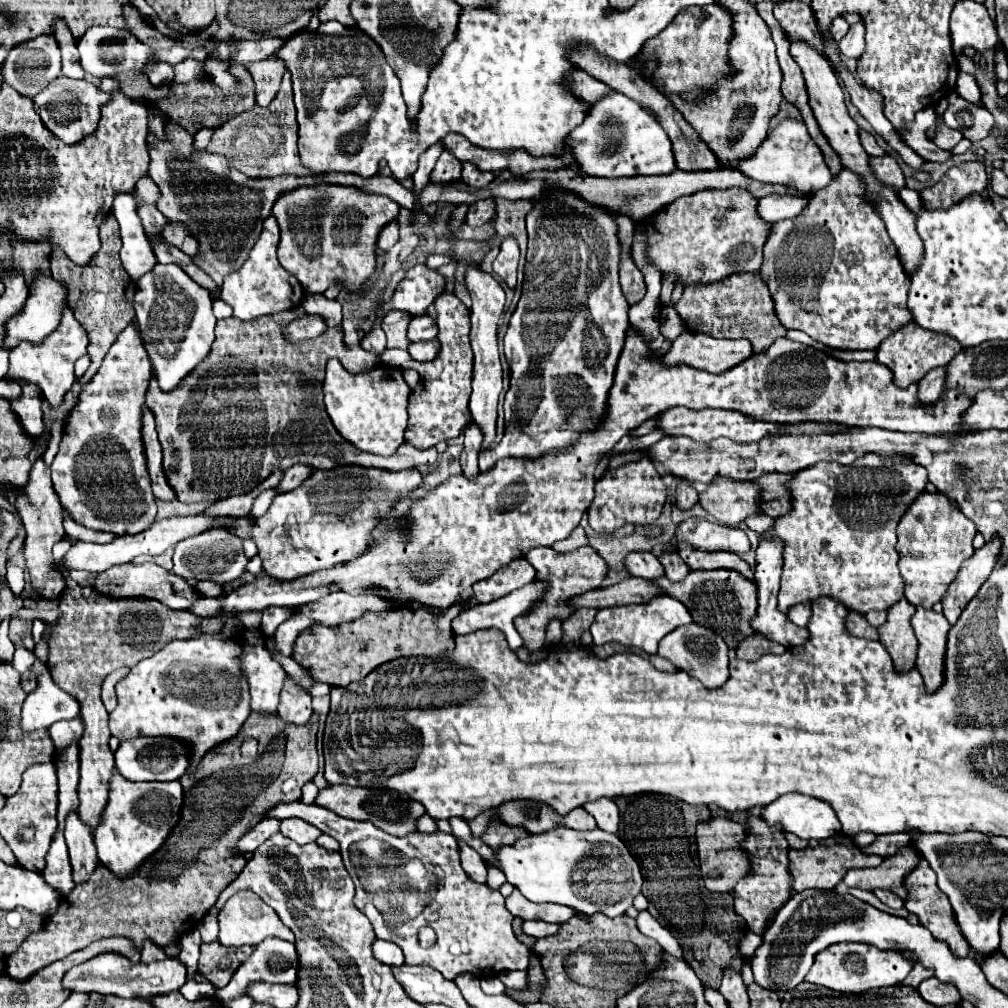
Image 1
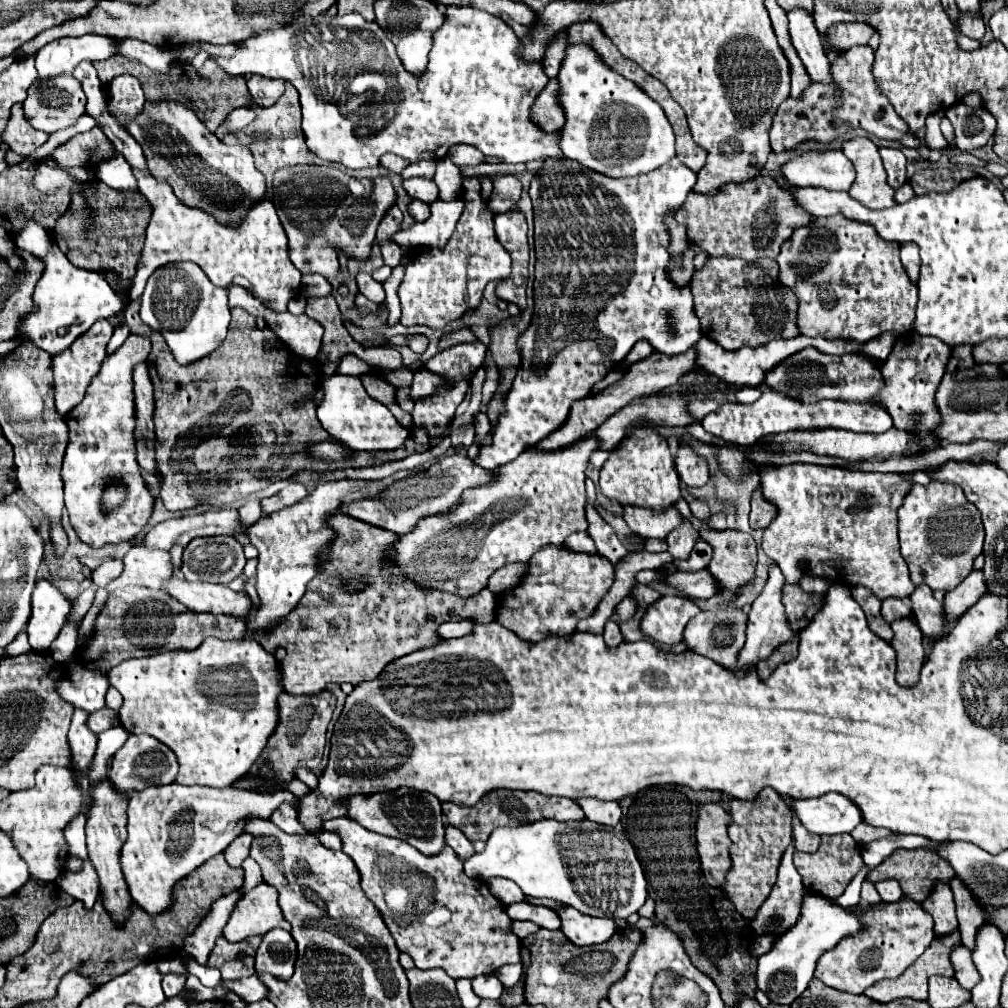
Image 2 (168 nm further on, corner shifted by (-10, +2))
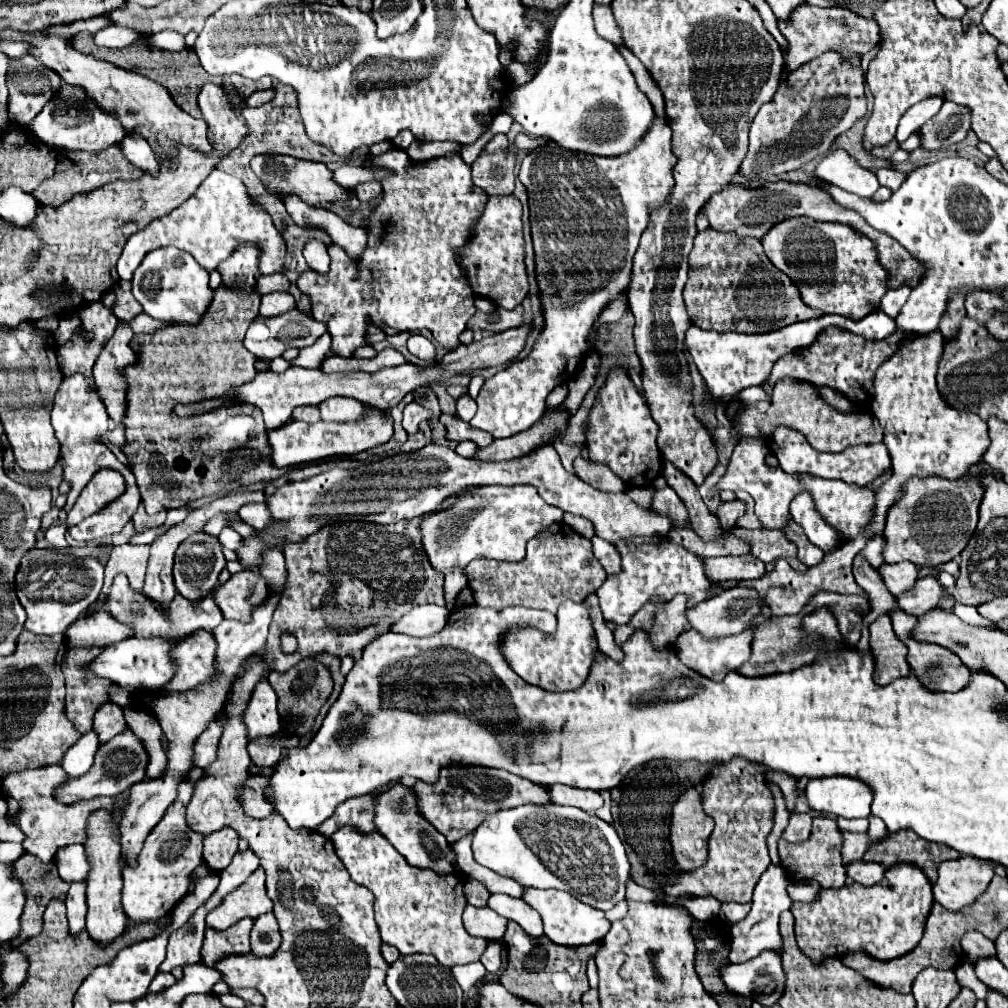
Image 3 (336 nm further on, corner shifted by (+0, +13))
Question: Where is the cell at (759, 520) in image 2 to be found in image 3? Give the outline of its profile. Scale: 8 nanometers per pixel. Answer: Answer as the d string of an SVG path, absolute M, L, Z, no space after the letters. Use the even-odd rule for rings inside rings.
M733 500L733 502L721 502L721 506L717 508L715 516L719 518L719 524L723 530L729 530L735 526L737 518L743 516L745 512L745 502L741 500Z

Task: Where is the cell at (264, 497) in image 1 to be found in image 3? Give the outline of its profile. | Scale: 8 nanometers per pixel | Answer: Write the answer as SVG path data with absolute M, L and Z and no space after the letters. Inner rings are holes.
M219 514L219 516L213 516L205 526L203 526L203 532L207 532L209 536L219 536L219 532L227 526L225 522L225 514Z

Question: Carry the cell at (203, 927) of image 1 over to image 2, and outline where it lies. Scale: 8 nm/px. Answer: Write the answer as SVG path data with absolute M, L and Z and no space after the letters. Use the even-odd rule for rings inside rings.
M248 857L243 861L241 867L244 870L244 883L240 890L241 893L263 882L261 869L254 859Z

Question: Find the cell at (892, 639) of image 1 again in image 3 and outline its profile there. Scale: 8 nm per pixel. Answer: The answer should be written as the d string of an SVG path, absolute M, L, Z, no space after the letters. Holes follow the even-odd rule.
M887 614L877 616L871 626L871 652L875 656L875 682L887 686L897 678L909 676L911 668L907 664L907 646L895 636L891 618Z

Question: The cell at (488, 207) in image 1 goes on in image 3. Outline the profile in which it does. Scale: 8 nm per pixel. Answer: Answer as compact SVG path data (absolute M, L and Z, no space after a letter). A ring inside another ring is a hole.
M513 146L481 152L471 164L475 186L483 188L487 196L509 196L515 190L515 160L517 150Z

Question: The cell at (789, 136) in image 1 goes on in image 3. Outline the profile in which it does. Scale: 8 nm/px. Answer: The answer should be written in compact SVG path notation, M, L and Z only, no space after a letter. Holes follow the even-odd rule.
M845 150L829 152L815 170L815 176L823 182L843 188L845 192L871 198L879 190L879 180L867 168L861 168Z

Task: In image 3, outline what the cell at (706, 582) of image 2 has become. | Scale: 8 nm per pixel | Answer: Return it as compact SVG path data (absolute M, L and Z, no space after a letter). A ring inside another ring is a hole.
M747 554L747 556L725 556L725 558L705 558L707 576L713 580L757 580L765 576L765 564Z

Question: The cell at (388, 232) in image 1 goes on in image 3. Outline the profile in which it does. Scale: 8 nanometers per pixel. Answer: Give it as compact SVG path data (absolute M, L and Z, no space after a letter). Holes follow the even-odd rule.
M363 182L363 184L357 184L353 188L353 194L361 200L361 202L371 202L373 198L379 198L381 196L381 186L377 182Z

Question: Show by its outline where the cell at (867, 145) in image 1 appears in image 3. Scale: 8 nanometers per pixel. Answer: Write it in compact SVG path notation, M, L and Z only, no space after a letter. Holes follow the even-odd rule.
M883 168L877 172L877 178L881 182L881 186L887 186L891 192L899 190L903 180L907 180L907 174L901 174L899 170L891 170L891 168Z

